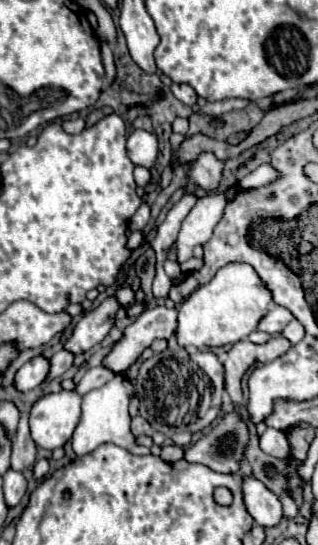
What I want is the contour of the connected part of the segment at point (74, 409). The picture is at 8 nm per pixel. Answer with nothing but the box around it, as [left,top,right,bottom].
[29,389,83,450]

